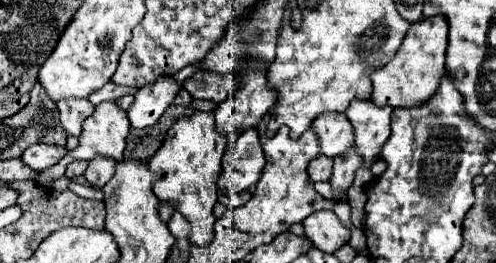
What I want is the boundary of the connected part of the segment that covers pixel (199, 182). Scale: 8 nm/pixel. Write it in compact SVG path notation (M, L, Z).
M196 110L192 116L180 118L166 134L160 150L150 158L148 166L154 172L152 190L162 202L174 202L176 210L184 214L190 222L190 242L204 246L214 238L214 214L212 208L218 200L218 180L222 170L222 156L228 144L232 144L238 134L220 134L216 130L214 110Z

